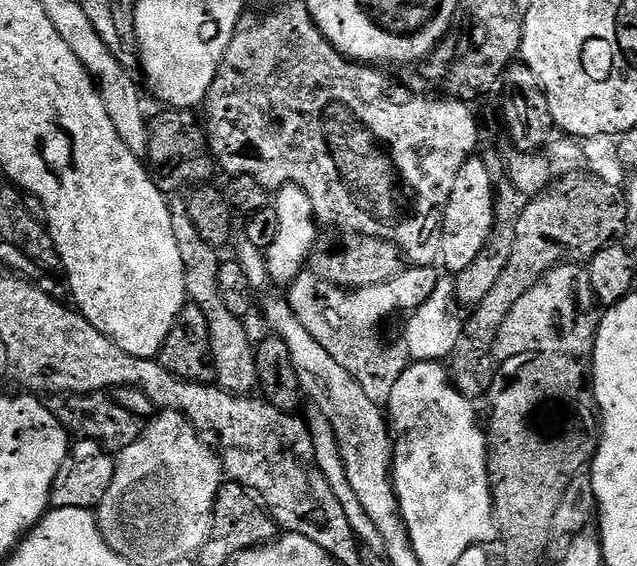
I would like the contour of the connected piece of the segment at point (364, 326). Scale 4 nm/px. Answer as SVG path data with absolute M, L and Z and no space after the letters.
M306 269L288 289L288 302L300 325L304 325L304 329L308 329L308 333L312 333L312 337L320 341L328 353L332 353L339 365L344 365L344 369L352 373L360 389L364 389L370 400L379 405L389 404L396 381L400 381L412 362L405 342L398 341L391 347L385 347L377 331L382 311L388 310L397 299L409 297L414 283L408 275L403 273L397 279L375 287L347 289L332 285Z

